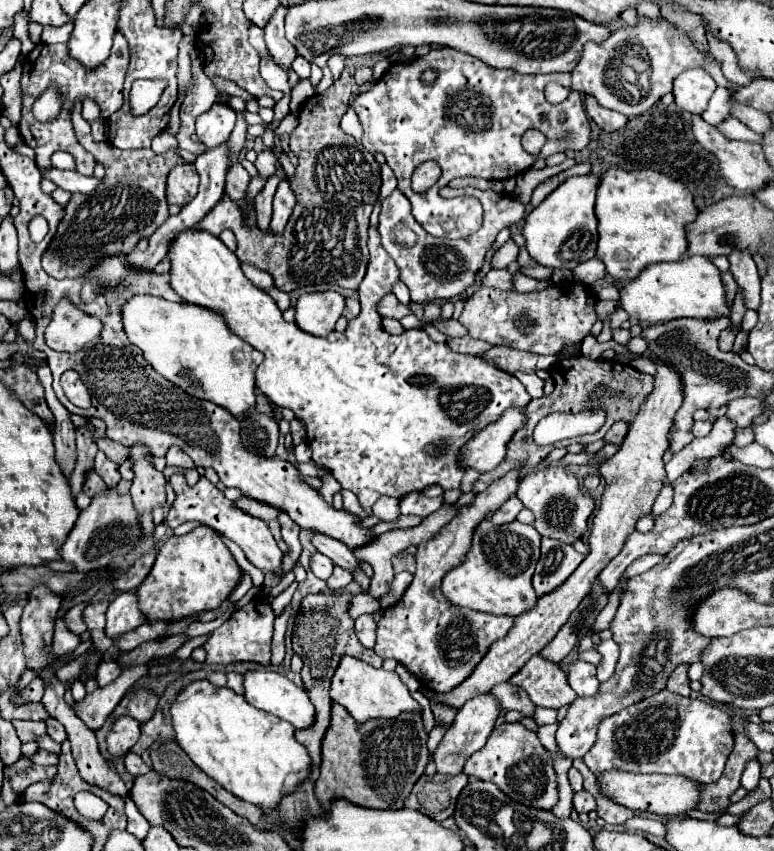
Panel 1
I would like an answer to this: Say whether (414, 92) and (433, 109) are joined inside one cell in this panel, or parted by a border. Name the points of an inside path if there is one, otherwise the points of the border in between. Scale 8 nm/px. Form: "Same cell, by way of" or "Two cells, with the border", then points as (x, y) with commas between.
Same cell, by way of (422, 102)

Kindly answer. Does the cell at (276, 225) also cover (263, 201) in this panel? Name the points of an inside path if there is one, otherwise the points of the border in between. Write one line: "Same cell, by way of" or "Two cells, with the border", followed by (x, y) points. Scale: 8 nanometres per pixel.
Two cells, with the border (269, 231), (273, 212), (274, 194), (276, 193), (278, 184), (280, 184), (282, 180)

